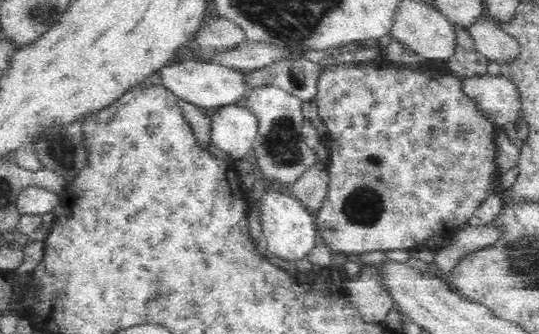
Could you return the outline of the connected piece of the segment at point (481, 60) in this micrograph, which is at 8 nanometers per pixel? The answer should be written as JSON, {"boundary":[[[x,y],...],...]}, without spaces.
{"boundary":[[[456,25],[456,30],[458,30],[458,49],[447,60],[447,67],[463,79],[484,77],[488,73],[489,59],[480,55],[474,39],[466,28]]]}

